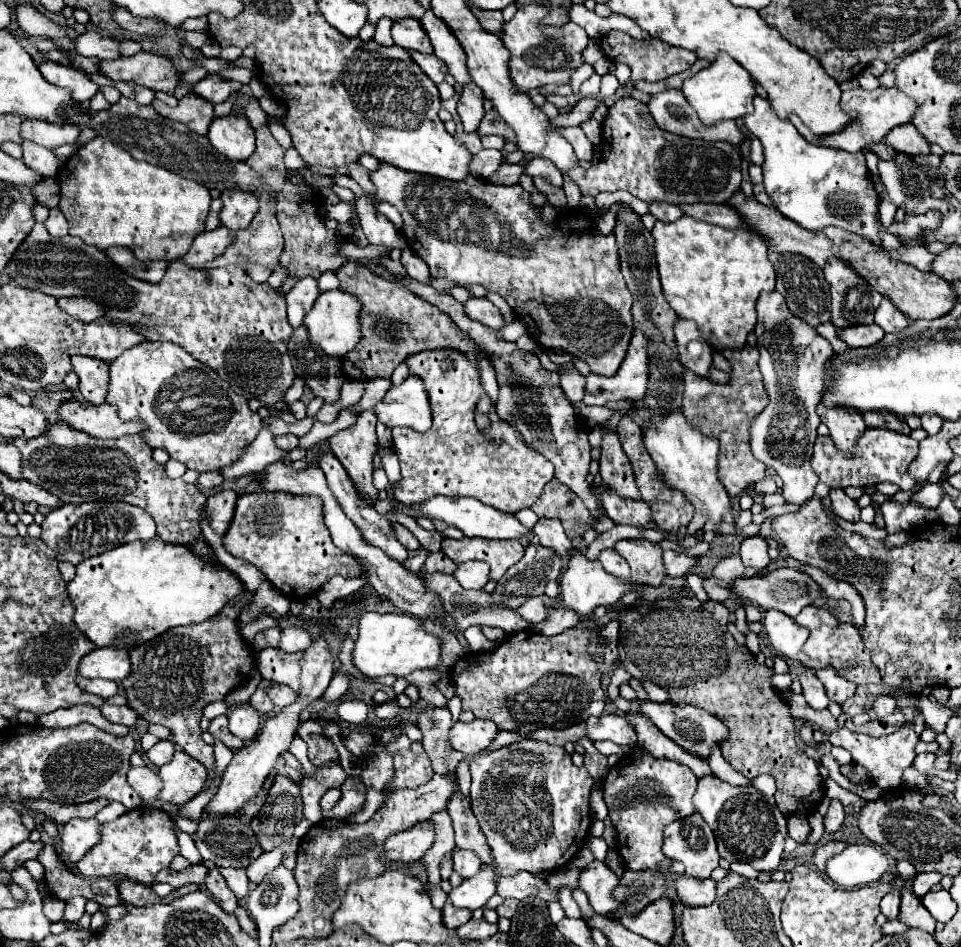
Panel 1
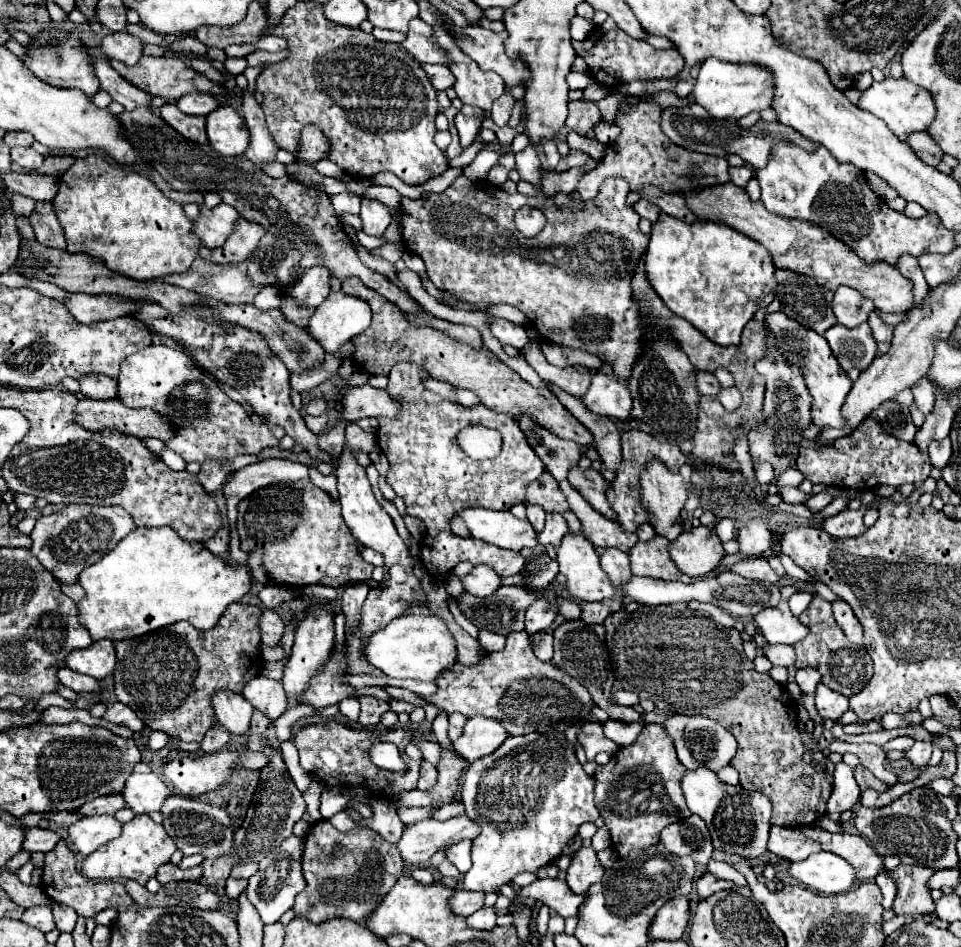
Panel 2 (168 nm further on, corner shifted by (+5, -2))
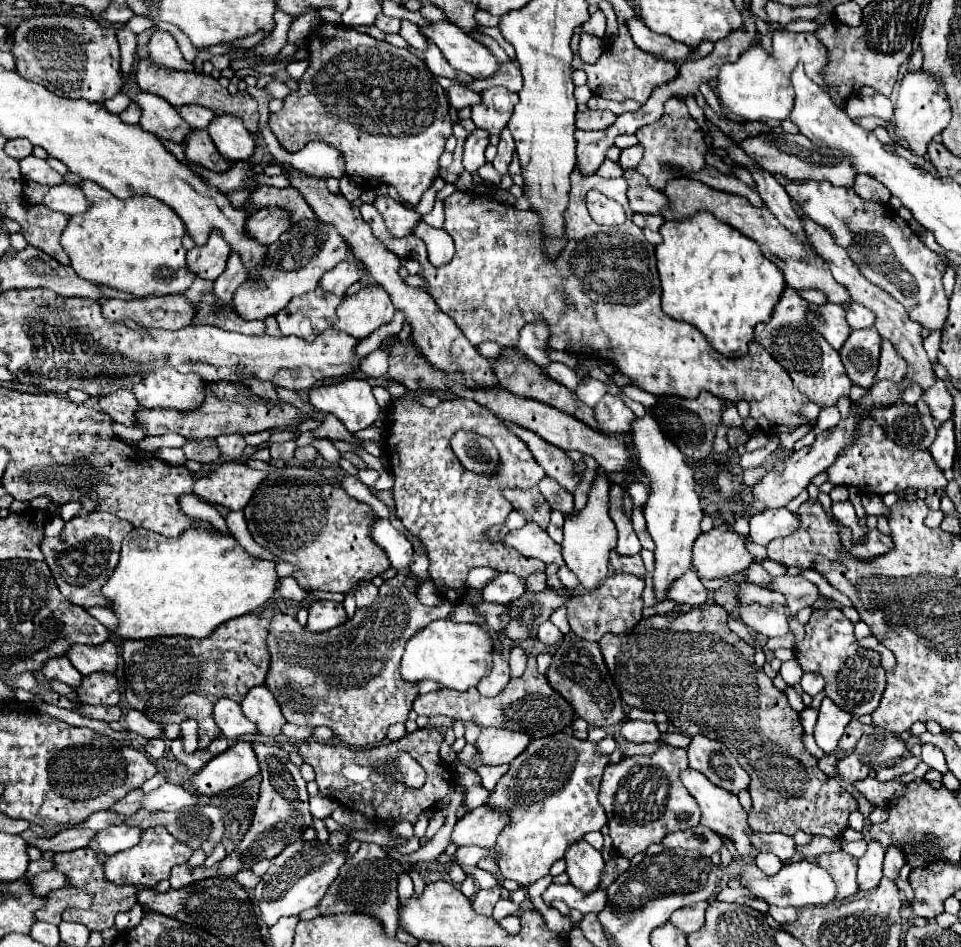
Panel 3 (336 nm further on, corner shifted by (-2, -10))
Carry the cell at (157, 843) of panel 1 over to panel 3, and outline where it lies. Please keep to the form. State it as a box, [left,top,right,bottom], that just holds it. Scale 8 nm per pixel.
[104,826,192,888]

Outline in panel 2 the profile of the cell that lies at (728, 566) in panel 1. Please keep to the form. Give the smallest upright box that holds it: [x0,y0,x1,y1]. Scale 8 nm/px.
[731,560,781,584]

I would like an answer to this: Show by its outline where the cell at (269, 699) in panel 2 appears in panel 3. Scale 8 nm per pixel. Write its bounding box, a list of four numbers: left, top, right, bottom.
[242,686,286,736]

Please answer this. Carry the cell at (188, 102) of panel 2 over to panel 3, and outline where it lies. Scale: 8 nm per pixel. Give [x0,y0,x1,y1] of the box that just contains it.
[180,104,216,128]

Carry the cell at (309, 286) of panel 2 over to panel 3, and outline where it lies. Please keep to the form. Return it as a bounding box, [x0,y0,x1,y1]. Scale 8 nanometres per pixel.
[318,260,362,296]

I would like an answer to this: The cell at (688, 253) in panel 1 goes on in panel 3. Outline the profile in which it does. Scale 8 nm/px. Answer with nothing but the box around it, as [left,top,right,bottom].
[656,212,786,358]

